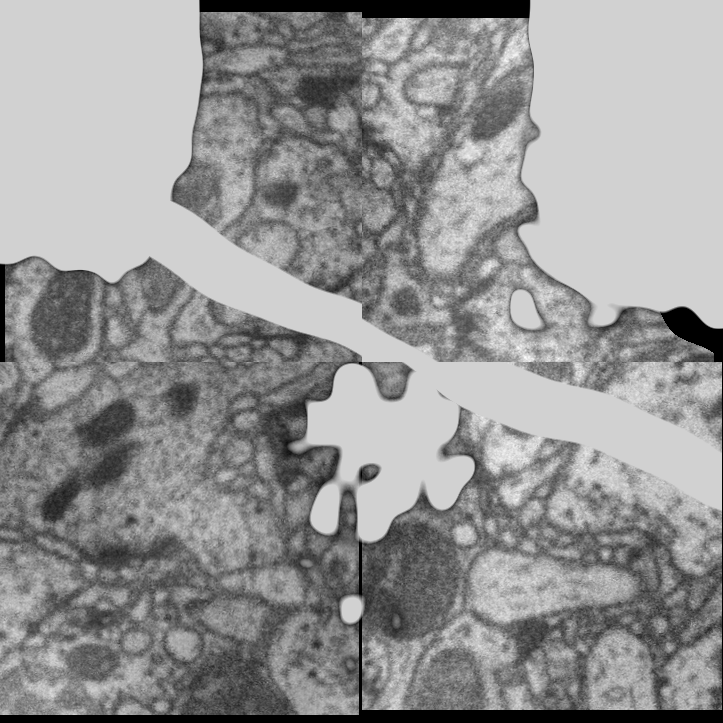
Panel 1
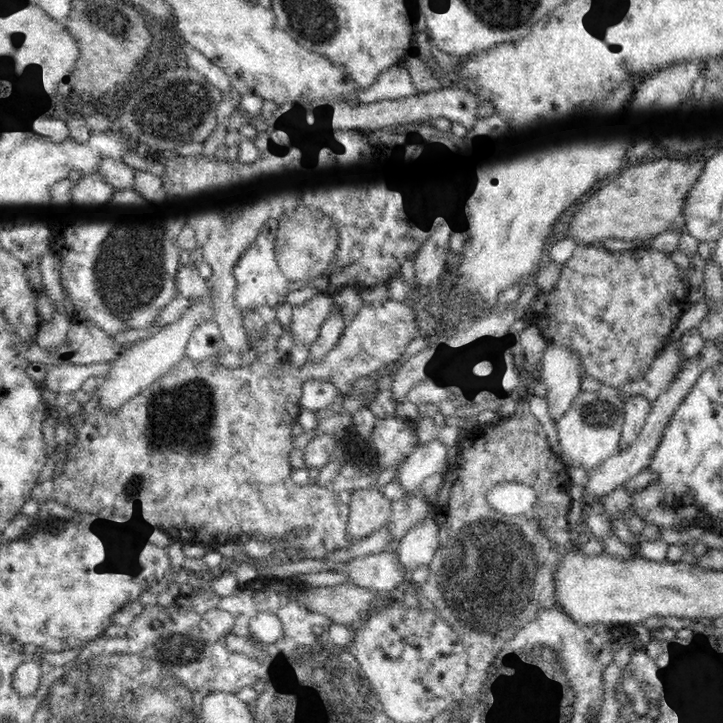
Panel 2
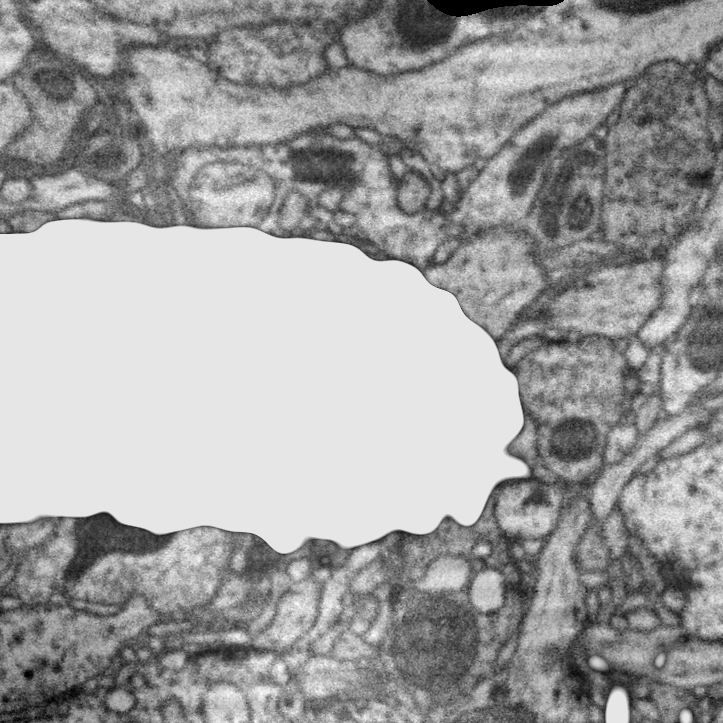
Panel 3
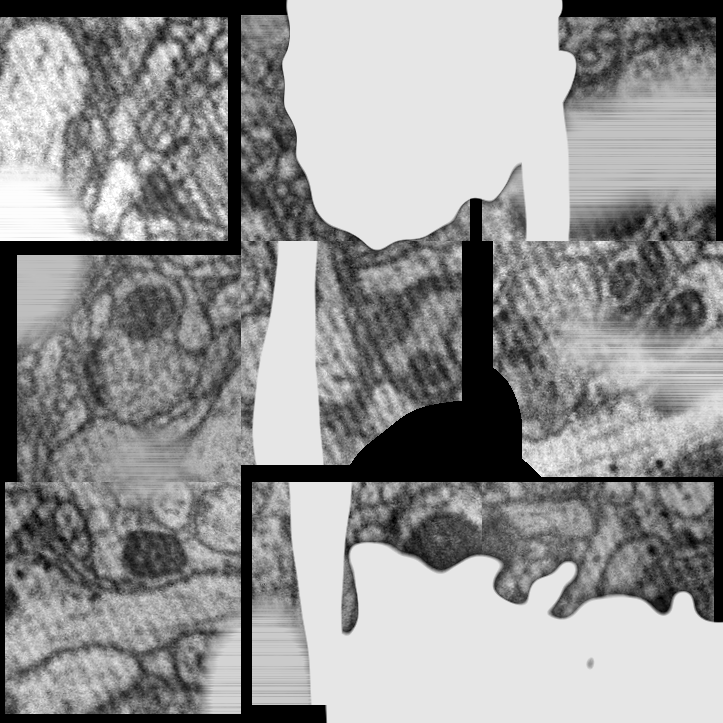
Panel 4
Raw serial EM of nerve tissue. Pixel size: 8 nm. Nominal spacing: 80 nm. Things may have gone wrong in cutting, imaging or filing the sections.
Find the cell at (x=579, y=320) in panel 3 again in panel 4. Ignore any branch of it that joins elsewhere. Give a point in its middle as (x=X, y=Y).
(x=102, y=454)

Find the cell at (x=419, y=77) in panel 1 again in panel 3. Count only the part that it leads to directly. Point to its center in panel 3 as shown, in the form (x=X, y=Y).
(x=413, y=194)

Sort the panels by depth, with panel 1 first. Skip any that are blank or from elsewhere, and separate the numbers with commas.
1, 2, 3, 4

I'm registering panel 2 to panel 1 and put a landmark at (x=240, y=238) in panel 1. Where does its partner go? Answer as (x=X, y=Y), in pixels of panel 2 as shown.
(x=287, y=233)

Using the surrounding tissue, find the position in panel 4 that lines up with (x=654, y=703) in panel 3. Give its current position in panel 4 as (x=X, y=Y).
(x=250, y=54)

